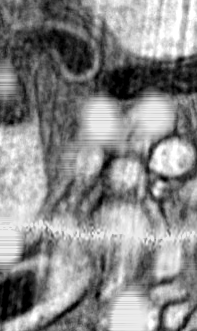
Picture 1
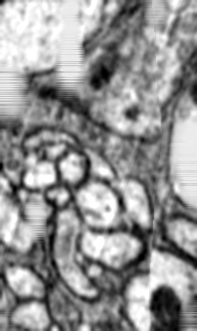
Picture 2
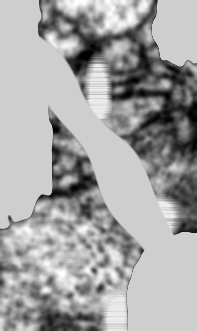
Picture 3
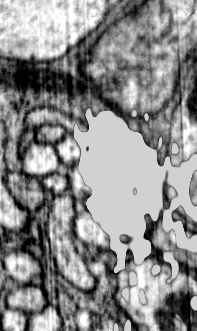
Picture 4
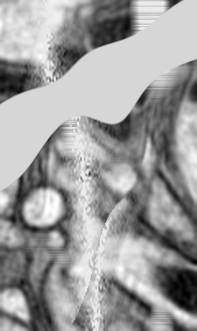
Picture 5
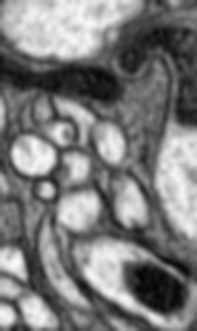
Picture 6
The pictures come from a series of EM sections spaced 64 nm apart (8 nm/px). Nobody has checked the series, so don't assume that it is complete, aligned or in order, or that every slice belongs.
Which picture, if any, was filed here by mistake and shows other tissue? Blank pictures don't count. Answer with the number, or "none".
3

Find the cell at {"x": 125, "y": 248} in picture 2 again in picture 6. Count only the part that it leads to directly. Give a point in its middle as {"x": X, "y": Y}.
{"x": 77, "y": 210}

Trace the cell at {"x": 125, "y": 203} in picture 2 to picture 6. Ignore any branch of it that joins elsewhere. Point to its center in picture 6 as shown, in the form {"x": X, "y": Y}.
{"x": 108, "y": 138}

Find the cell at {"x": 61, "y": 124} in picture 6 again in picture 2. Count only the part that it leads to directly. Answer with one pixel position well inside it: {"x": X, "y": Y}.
{"x": 72, "y": 168}

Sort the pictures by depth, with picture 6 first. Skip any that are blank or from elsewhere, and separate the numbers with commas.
6, 5, 1, 4, 2

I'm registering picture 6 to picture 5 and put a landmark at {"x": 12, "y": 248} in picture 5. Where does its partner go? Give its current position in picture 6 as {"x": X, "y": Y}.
{"x": 6, "y": 199}

